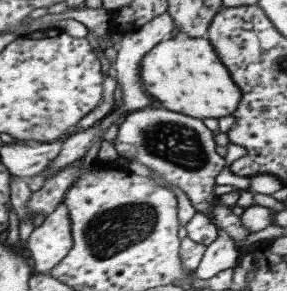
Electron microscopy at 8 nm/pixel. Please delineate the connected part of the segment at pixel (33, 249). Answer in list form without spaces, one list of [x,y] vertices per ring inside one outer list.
[[[58,204],[40,226],[31,231],[23,247],[36,273],[48,273],[59,264],[72,247],[67,208]]]

